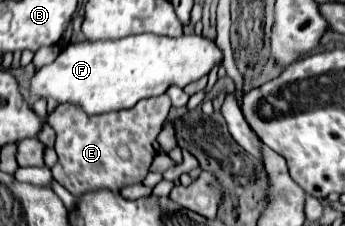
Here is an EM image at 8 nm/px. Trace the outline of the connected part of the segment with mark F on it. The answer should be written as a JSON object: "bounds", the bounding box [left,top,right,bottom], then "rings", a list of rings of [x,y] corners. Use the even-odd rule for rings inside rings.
{"bounds":[30,34,222,114],"rings":[[[136,34],[136,36],[126,36],[122,40],[112,40],[112,42],[78,42],[78,44],[68,44],[60,56],[50,64],[40,68],[30,82],[30,90],[38,98],[54,98],[58,102],[72,102],[80,104],[86,114],[102,114],[102,112],[112,112],[112,110],[122,110],[122,108],[132,108],[136,102],[144,98],[154,98],[164,94],[170,86],[184,88],[186,84],[208,76],[214,66],[222,62],[222,50],[216,46],[214,40],[200,36],[200,34],[184,34],[180,38],[168,38],[168,36],[158,36],[158,34]]]}

